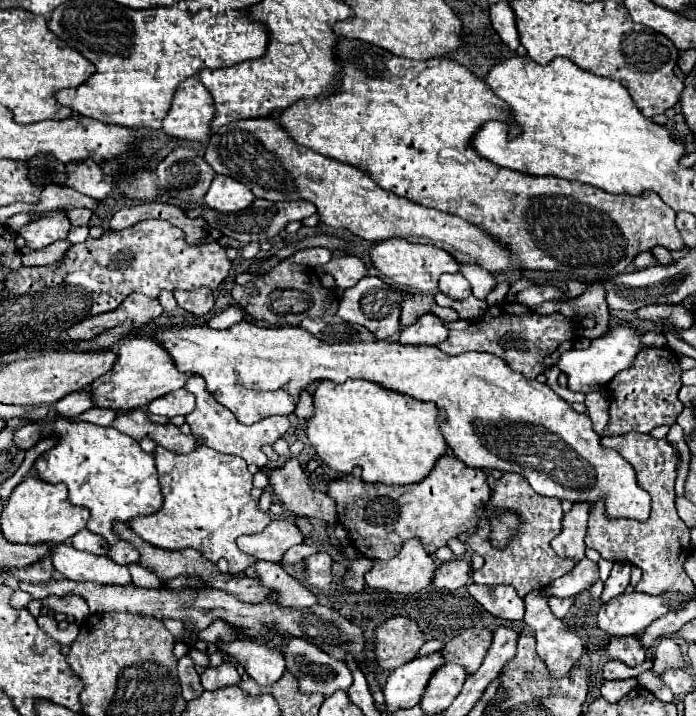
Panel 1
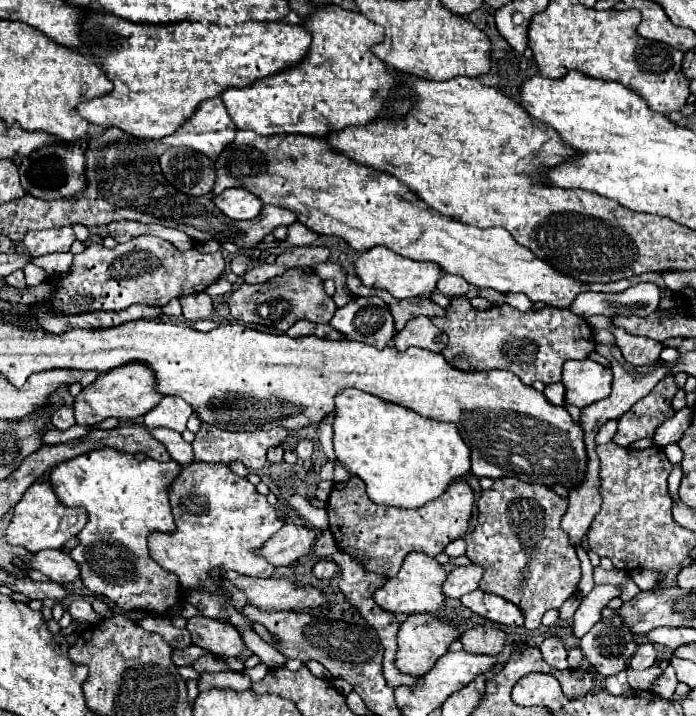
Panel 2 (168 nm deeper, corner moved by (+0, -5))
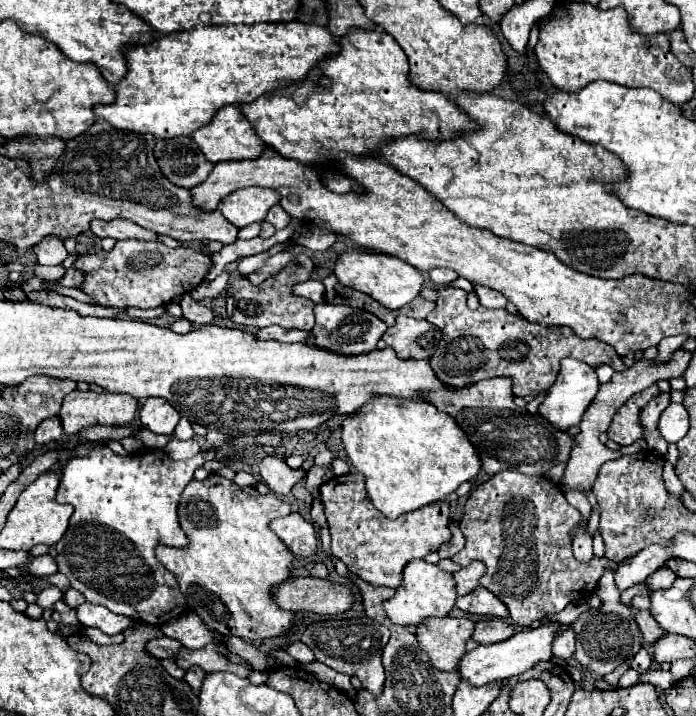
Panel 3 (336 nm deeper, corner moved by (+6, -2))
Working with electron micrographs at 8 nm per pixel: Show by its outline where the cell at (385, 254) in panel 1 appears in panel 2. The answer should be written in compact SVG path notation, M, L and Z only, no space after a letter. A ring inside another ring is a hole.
M372 247L370 251L362 253L356 259L356 273L362 279L364 285L368 287L378 287L390 291L396 299L406 299L406 297L430 297L436 291L438 279L444 275L444 271L436 263L422 263L422 261L412 261L406 259L386 247Z

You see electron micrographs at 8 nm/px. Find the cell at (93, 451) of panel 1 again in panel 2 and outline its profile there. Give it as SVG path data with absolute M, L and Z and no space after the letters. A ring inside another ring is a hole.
M104 447L102 451L88 451L86 455L68 459L58 463L50 473L50 483L60 497L60 501L68 507L84 507L88 511L88 523L78 533L80 547L72 549L70 555L82 569L82 583L96 595L106 595L120 609L130 611L148 611L154 615L166 613L172 605L178 603L180 583L174 573L164 571L150 555L146 537L150 531L174 531L174 519L168 503L168 487L176 479L180 467L176 461L160 463L156 459L138 461L134 455L124 451L114 451L112 447Z

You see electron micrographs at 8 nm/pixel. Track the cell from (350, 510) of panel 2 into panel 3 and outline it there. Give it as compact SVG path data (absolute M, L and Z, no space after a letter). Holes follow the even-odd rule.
M360 472L330 478L320 486L320 498L324 502L332 536L330 554L342 560L358 578L376 586L398 588L402 582L402 570L410 560L424 558L428 552L436 552L438 546L450 538L450 506L446 502L428 504L416 512L408 512L396 520L390 520L368 502Z

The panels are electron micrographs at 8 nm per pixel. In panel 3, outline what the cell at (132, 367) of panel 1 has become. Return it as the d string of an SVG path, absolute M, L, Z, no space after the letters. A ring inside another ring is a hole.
M70 392L62 408L58 412L58 418L62 422L64 434L72 436L78 434L82 428L90 428L96 424L104 426L124 426L130 424L136 416L138 400L128 394L96 394L96 392Z

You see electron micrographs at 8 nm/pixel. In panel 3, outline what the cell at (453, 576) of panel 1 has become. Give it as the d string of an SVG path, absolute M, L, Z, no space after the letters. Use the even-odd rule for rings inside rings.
M472 562L472 564L468 564L466 568L460 568L460 570L454 574L458 596L470 594L470 592L478 586L478 580L482 578L484 572L486 572L486 566L484 566L482 562Z

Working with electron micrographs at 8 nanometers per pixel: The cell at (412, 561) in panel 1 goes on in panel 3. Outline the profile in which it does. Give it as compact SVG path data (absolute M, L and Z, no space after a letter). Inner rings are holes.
M412 560L404 568L404 580L396 590L394 598L384 602L384 610L392 624L398 626L418 626L426 618L446 618L456 604L456 588L450 572L438 568L436 564L428 564L426 560Z

